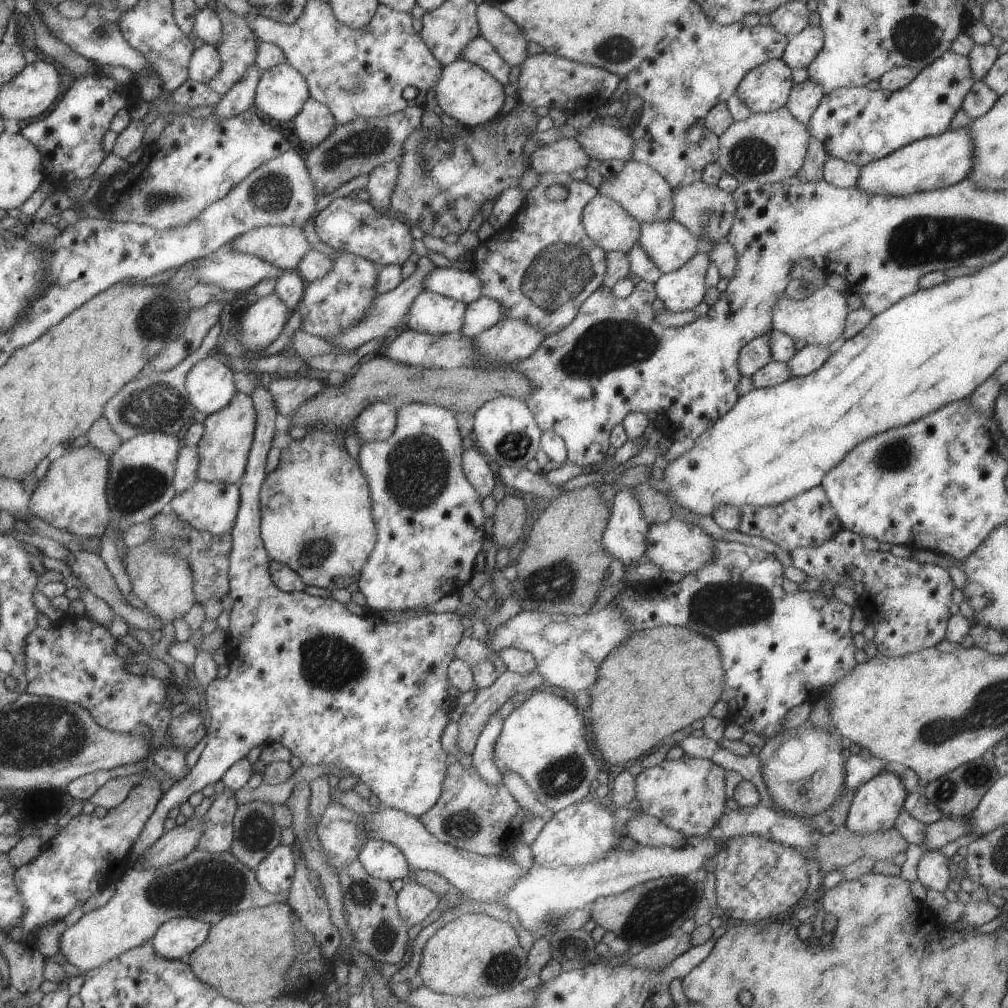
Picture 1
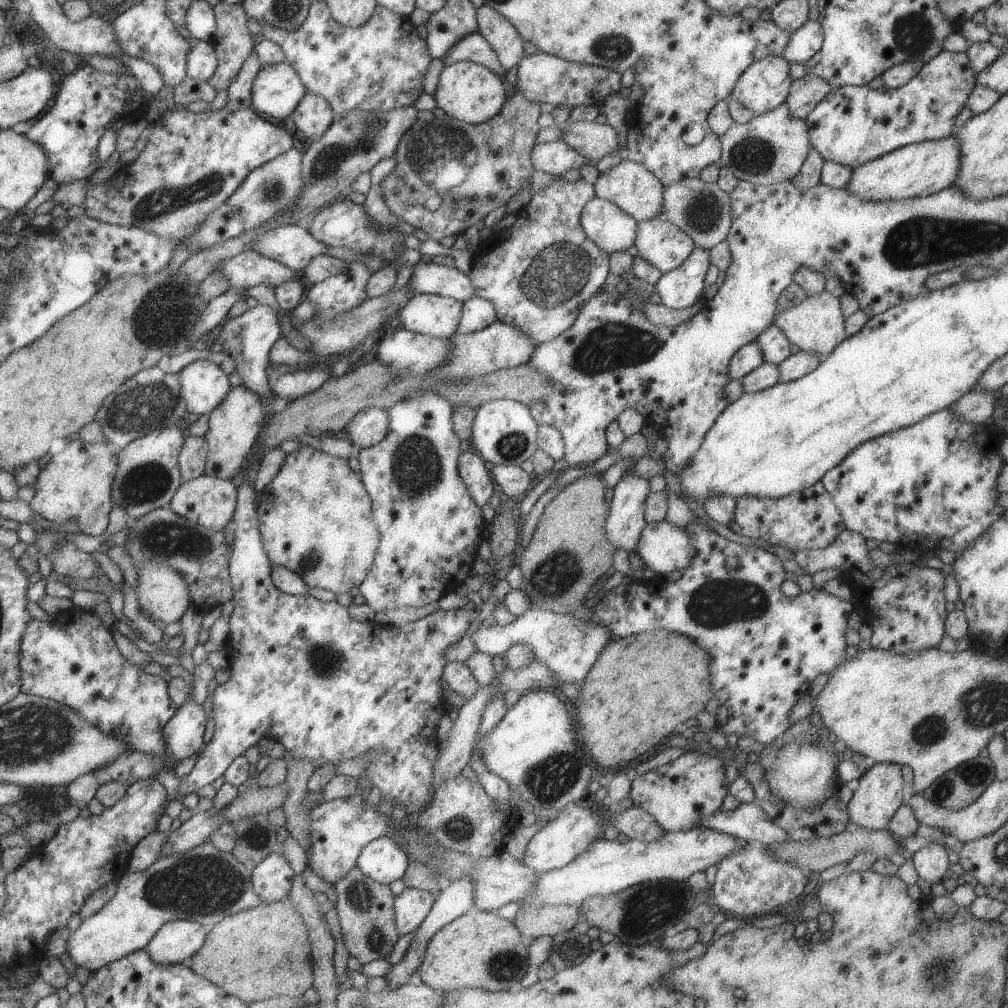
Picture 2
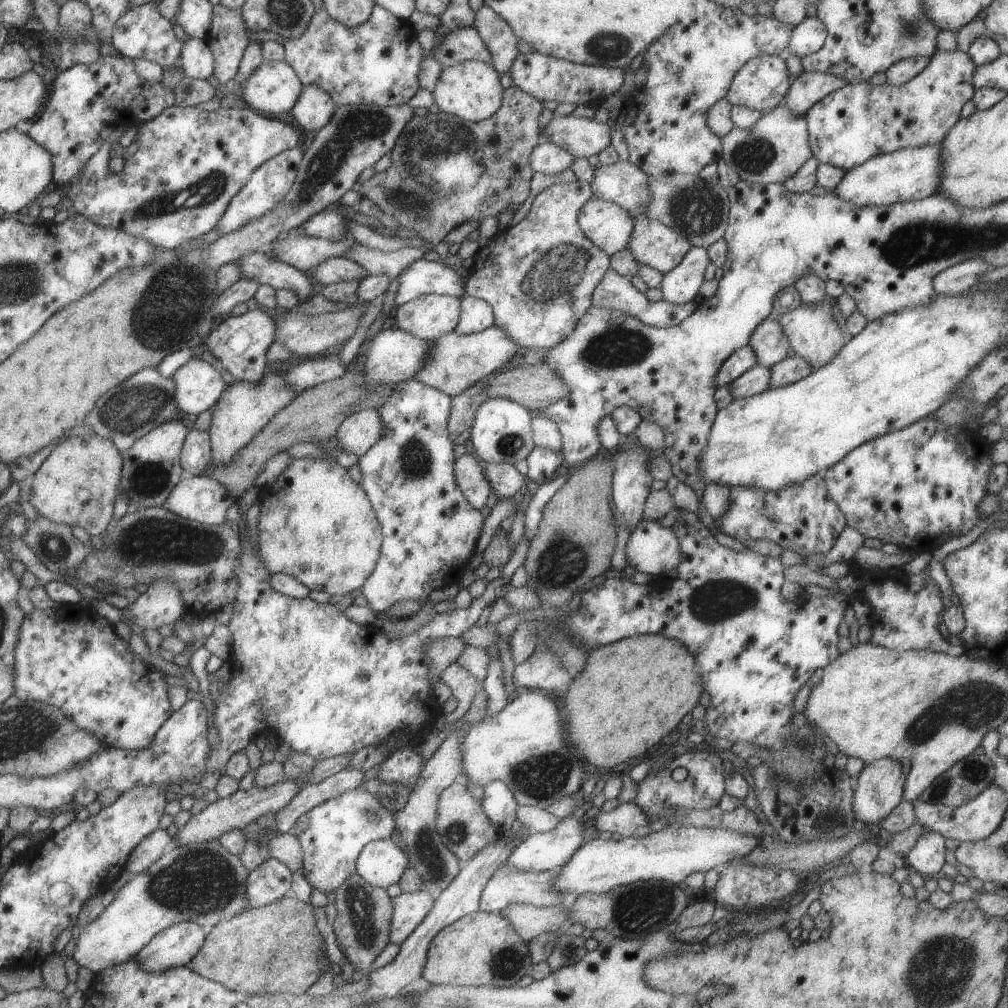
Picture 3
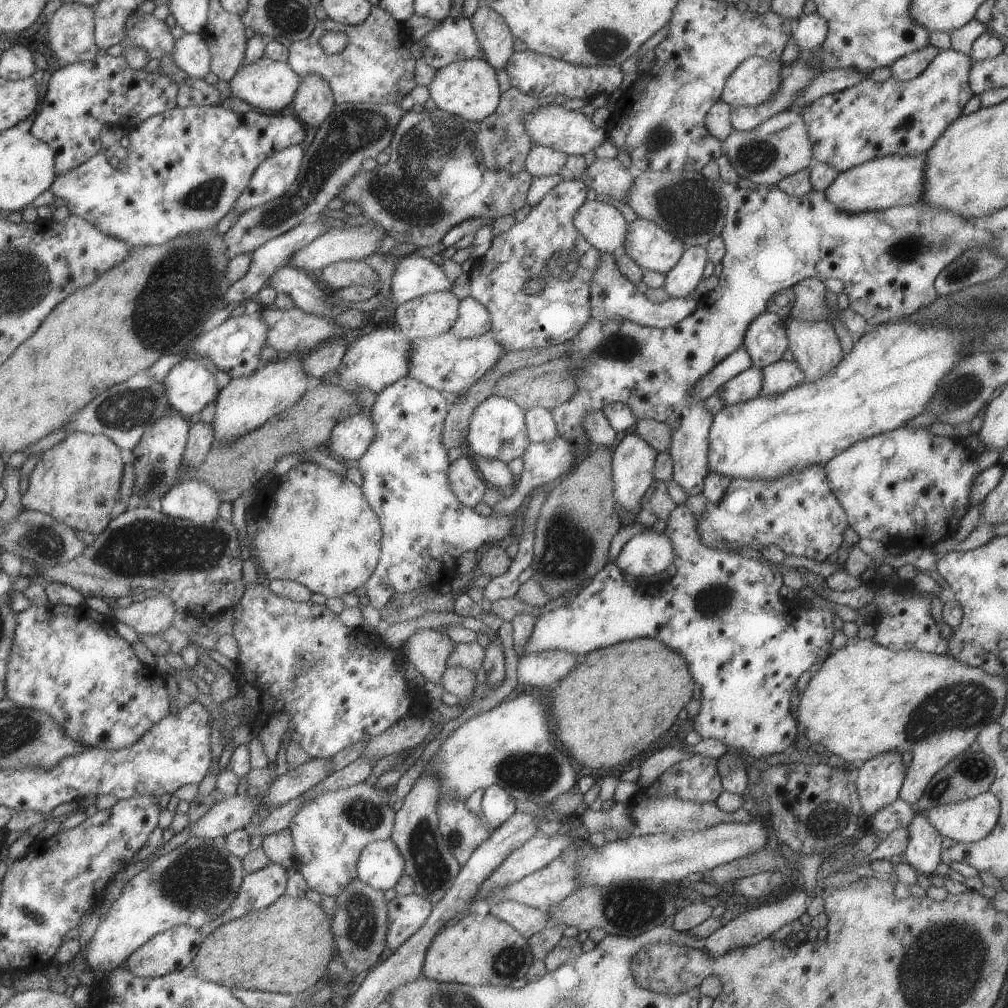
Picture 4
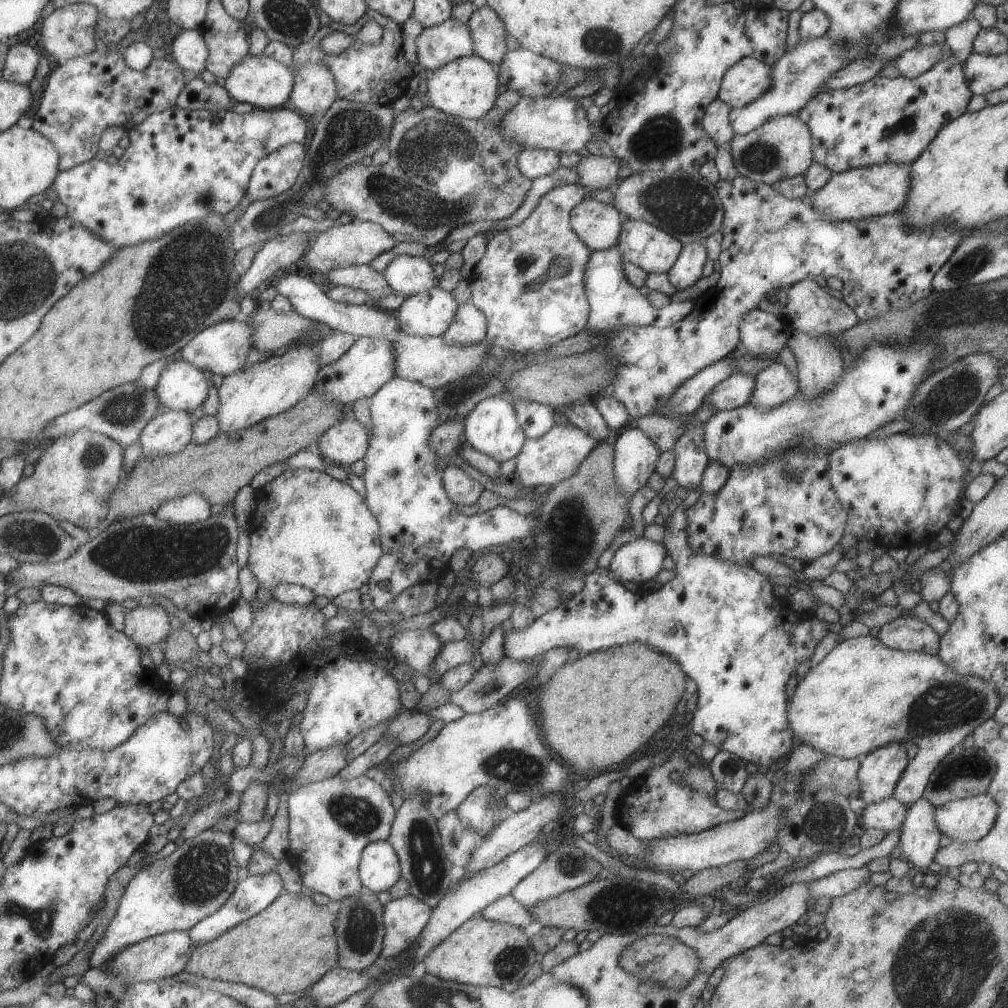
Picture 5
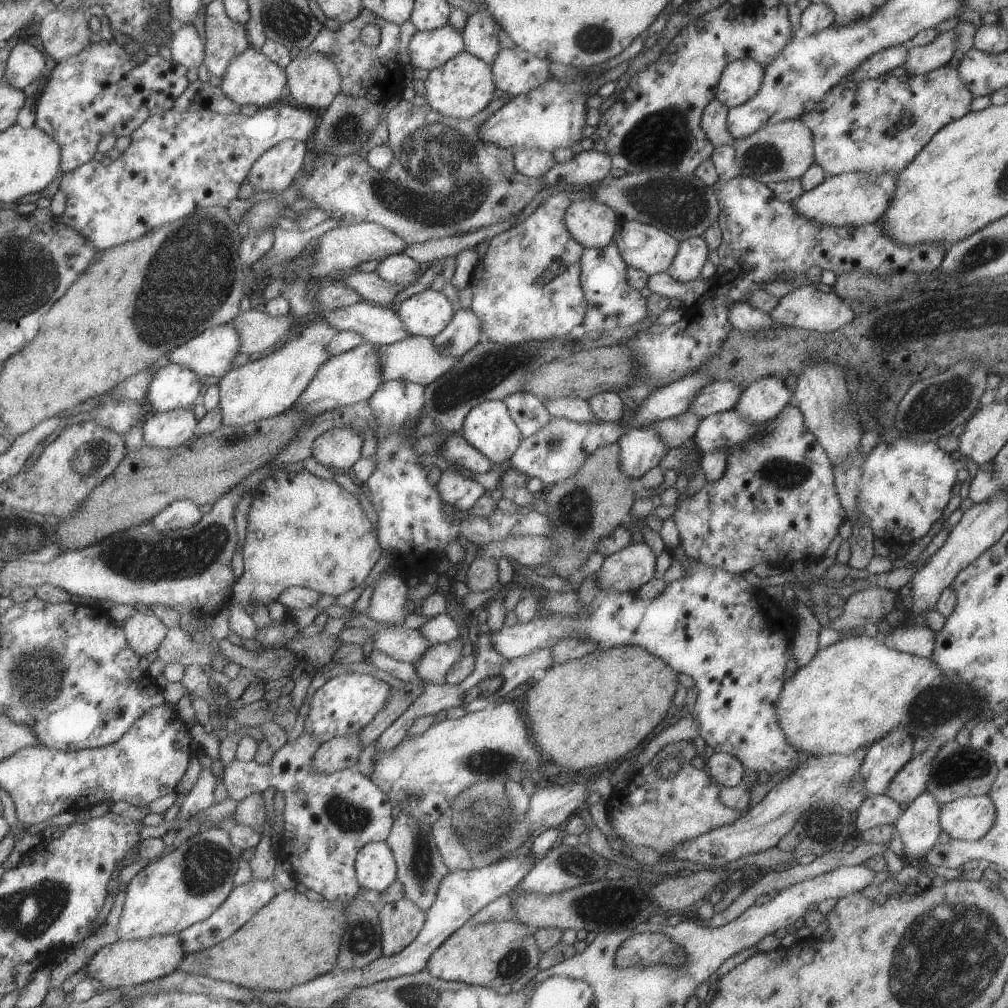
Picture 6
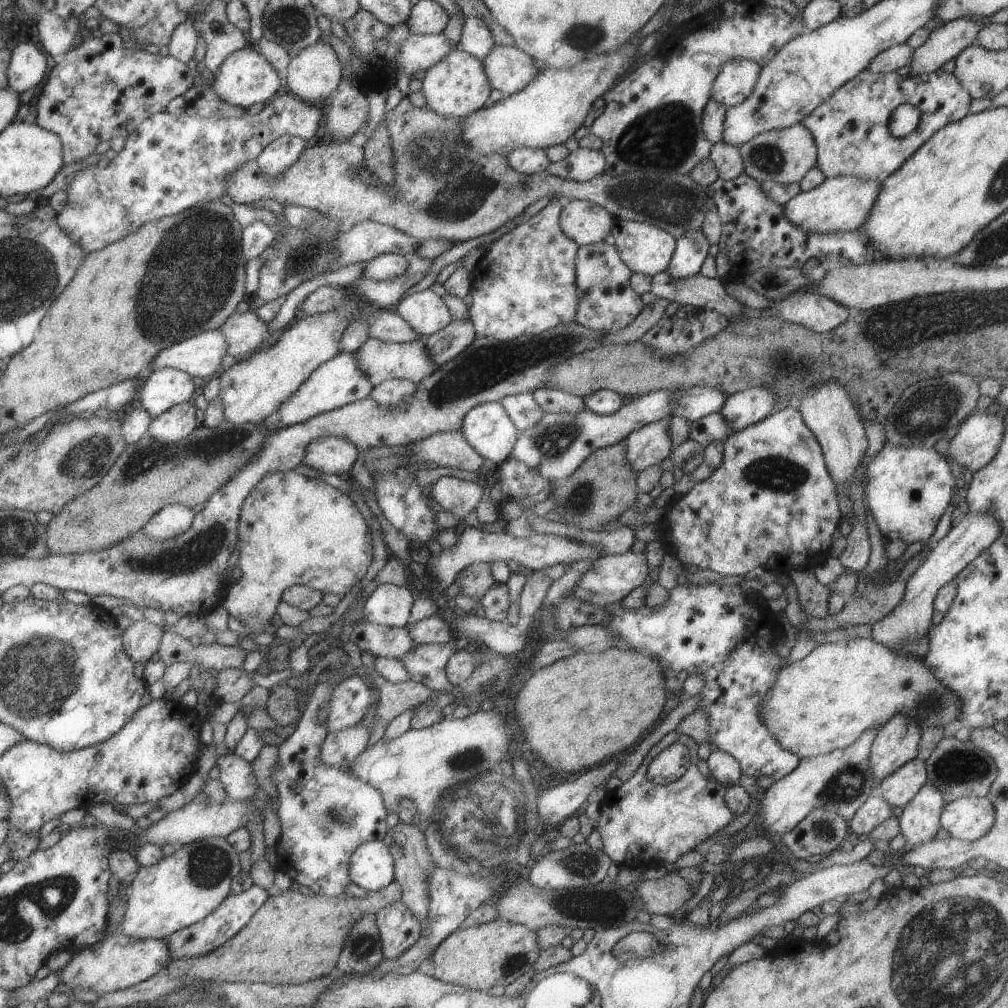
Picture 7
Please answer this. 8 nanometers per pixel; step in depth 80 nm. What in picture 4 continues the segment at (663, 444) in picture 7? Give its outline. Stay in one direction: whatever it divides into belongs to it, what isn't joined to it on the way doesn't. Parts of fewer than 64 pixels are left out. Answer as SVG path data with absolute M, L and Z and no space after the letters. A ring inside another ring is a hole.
M634 429L620 435L612 448L613 500L619 508L635 514L634 511L639 510L639 506L642 506L641 499L654 481L652 471L657 454L641 436L637 436Z

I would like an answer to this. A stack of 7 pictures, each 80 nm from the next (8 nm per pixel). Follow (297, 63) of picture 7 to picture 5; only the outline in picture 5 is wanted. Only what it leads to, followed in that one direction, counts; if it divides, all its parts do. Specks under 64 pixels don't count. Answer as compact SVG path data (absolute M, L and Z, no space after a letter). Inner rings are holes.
M311 64L290 68L293 72L293 88L289 100L295 111L306 119L314 114L327 112L327 108L336 100L335 82L331 72L325 66Z

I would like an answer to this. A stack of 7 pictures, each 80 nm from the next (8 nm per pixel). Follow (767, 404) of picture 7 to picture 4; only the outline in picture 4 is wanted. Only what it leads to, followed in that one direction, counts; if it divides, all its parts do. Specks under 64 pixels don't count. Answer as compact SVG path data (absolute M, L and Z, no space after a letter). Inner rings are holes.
M782 359L773 362L761 369L761 372L763 372L763 386L758 396L781 394L793 386L799 386L805 378L794 359L790 362Z

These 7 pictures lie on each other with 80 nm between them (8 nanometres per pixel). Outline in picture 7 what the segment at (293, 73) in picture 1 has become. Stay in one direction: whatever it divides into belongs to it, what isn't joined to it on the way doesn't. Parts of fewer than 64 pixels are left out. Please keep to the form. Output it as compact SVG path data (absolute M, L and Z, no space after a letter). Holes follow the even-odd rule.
M252 43L230 52L222 60L222 63L213 70L212 74L213 81L207 86L213 89L213 92L223 102L244 109L255 102L271 100L273 94L277 93L277 89L279 89L279 78L281 77L281 74L265 60L265 57L257 52Z

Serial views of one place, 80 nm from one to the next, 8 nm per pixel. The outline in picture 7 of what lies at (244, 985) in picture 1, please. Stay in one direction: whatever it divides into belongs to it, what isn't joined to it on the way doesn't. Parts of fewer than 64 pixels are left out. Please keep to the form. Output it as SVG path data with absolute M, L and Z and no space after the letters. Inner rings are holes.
M393 879L387 886L384 886L382 889L376 891L366 891L365 896L363 897L353 897L352 895L348 896L339 896L339 897L328 897L323 895L318 895L313 893L313 896L303 895L299 893L299 891L291 891L290 889L282 890L279 895L276 897L268 896L268 899L263 902L261 906L255 911L255 914L251 916L251 918L247 921L247 924L240 928L229 940L226 940L219 948L212 950L208 955L203 955L200 957L189 957L189 958L182 958L182 959L171 959L167 966L164 968L166 970L167 976L170 977L178 977L179 979L192 979L193 981L227 981L230 983L234 982L244 982L244 983L265 983L268 985L302 985L307 981L313 979L320 979L321 977L327 976L330 974L331 969L336 967L336 962L338 961L339 953L343 948L348 930L350 926L353 926L353 922L359 919L363 915L373 915L379 909L382 909L384 906L387 906L389 903L393 902L396 903L400 900L401 894L401 887L399 883Z

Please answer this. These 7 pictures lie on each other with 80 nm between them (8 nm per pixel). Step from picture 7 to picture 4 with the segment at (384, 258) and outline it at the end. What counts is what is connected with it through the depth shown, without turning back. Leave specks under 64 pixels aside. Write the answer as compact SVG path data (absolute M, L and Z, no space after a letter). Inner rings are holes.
M405 256L397 262L391 274L391 300L395 306L433 292L449 292L451 280L430 259Z

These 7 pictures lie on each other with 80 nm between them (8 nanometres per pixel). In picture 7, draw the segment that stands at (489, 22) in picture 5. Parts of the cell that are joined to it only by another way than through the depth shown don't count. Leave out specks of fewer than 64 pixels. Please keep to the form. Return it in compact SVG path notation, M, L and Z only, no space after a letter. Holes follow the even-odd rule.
M464 17L458 47L481 60L494 45L487 25L477 17Z

